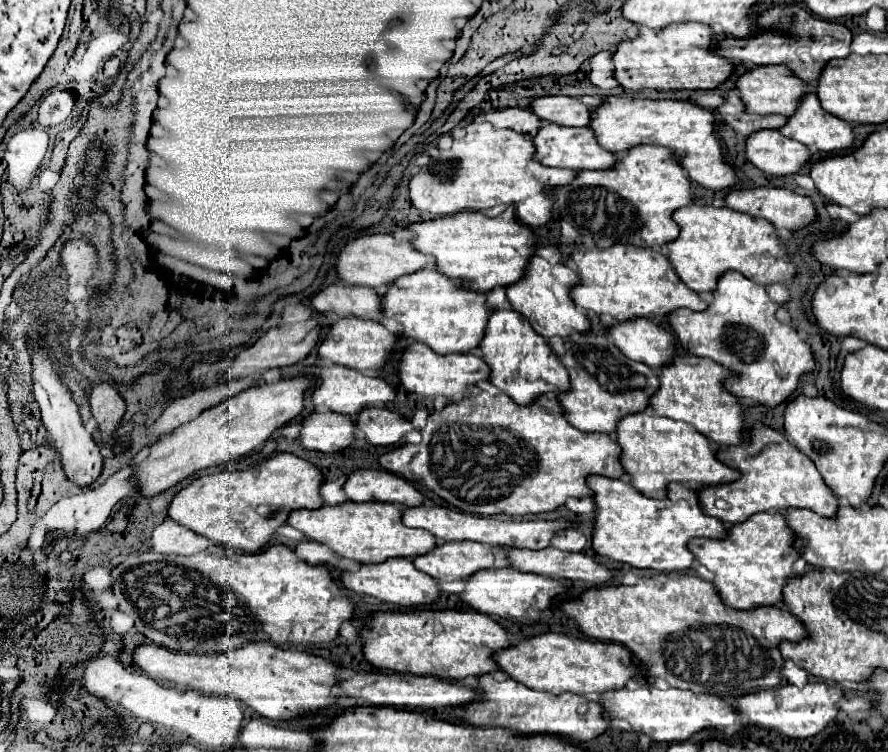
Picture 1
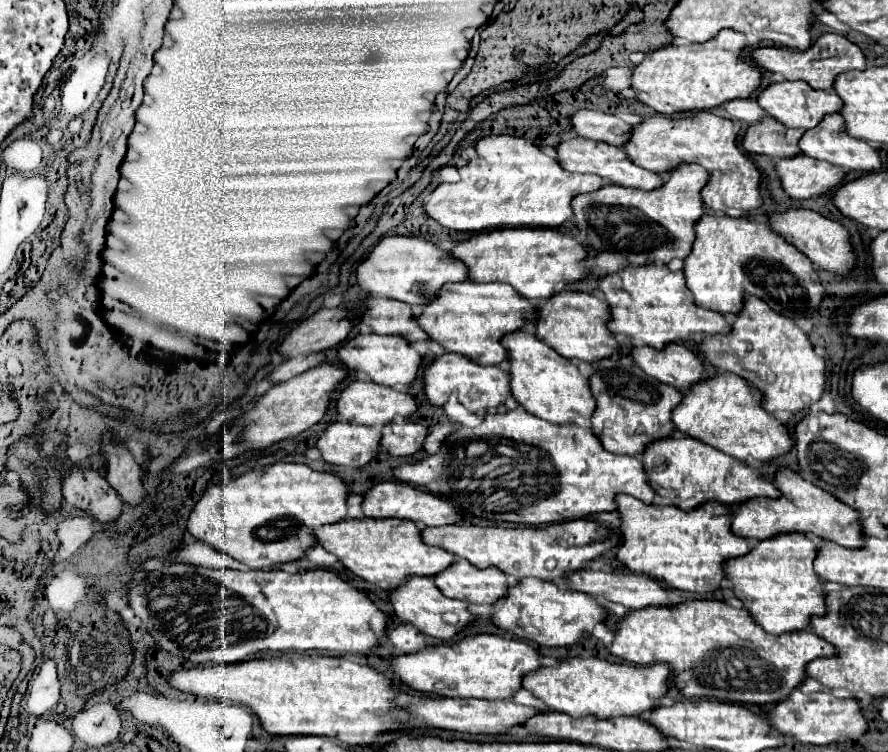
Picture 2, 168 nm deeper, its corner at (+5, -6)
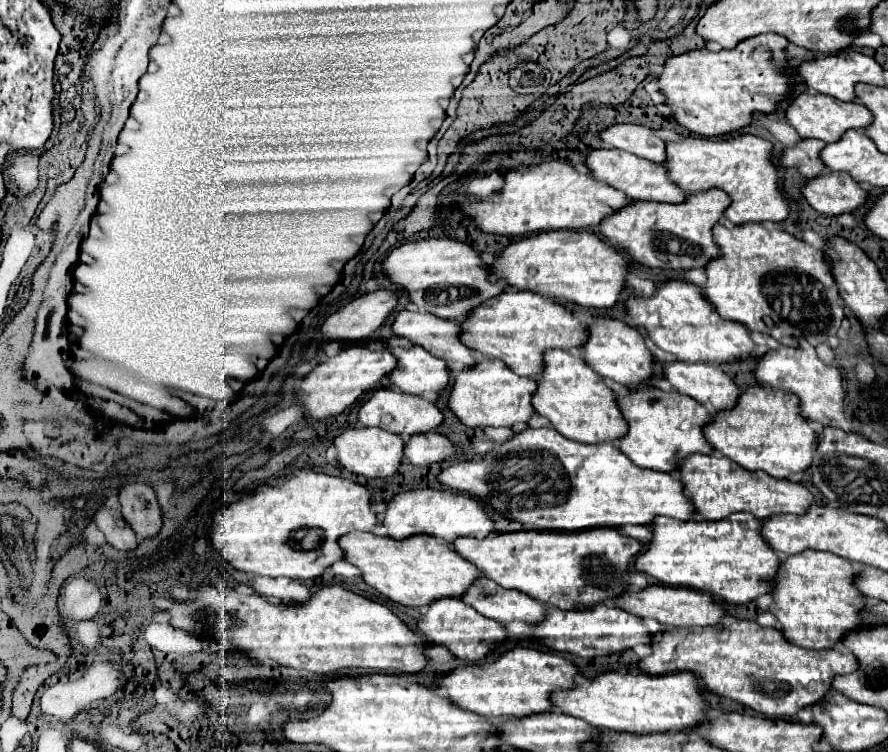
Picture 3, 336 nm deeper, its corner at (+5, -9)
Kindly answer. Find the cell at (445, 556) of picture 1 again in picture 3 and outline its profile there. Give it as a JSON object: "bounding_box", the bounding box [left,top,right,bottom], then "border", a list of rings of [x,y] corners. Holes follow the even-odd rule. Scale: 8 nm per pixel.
{"bounding_box":[462,577,546,625],"border":[[[484,577],[480,585],[472,585],[468,597],[462,597],[462,601],[480,615],[500,623],[524,621],[528,625],[538,625],[546,617],[546,605],[532,601],[532,597],[524,597],[524,593],[512,593],[512,589],[504,589],[488,577]]]}

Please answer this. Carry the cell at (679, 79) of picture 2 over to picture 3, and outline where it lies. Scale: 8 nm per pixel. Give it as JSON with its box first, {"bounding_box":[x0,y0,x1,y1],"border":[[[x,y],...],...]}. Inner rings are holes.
{"bounding_box":[658,33,794,137],"border":[[[768,33],[768,35],[752,37],[748,41],[742,41],[742,45],[738,45],[734,49],[722,49],[718,53],[708,51],[708,49],[688,51],[684,55],[676,55],[666,61],[664,71],[658,77],[658,83],[660,83],[662,93],[668,99],[668,105],[674,111],[676,121],[682,127],[686,127],[688,131],[702,135],[702,137],[720,137],[720,135],[728,135],[728,133],[738,133],[754,121],[756,113],[762,113],[762,115],[774,113],[778,103],[790,95],[794,83],[786,73],[786,67],[788,67],[786,47],[788,45],[790,45],[790,41],[786,37]],[[774,55],[780,55],[782,67],[774,61]]]}

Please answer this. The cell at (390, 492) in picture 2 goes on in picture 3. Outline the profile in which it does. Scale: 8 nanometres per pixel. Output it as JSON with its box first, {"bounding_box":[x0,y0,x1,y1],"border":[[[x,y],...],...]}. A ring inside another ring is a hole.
{"bounding_box":[382,489,496,543],"border":[[[414,489],[398,493],[386,509],[386,519],[382,521],[392,539],[408,539],[412,535],[432,535],[446,543],[454,543],[458,537],[484,539],[496,533],[496,525],[482,507],[482,503],[468,493],[460,491],[440,491],[440,489]]]}

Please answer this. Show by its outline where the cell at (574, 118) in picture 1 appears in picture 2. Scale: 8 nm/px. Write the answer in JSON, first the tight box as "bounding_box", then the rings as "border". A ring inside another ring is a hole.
{"bounding_box":[570,110,630,146],"border":[[[578,110],[570,116],[570,126],[580,138],[606,142],[612,146],[622,146],[630,130],[630,126],[616,116],[594,110]]]}

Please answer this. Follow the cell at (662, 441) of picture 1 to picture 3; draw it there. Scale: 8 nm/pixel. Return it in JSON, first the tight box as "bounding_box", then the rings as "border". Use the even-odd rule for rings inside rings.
{"bounding_box":[680,455,814,521],"border":[[[692,455],[680,465],[680,479],[684,481],[686,495],[696,507],[696,517],[704,521],[720,521],[730,513],[746,511],[758,519],[770,519],[774,515],[792,513],[804,515],[814,505],[814,495],[794,481],[774,479],[764,471],[746,471],[724,455]]]}

